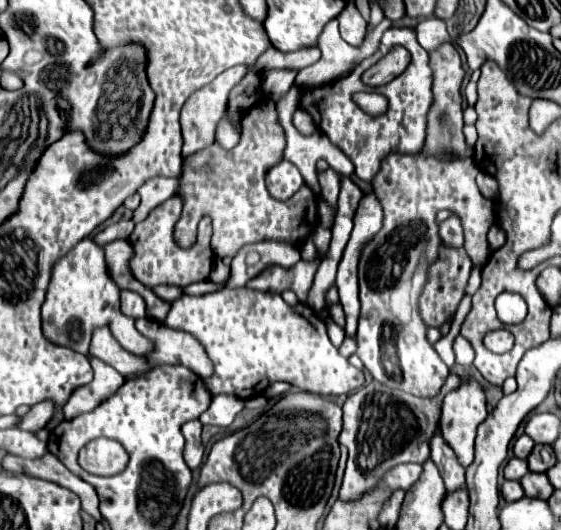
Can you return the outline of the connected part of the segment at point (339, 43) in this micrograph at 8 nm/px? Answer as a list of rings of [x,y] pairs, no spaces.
[[[385,18],[381,24],[377,24],[377,26],[369,32],[369,36],[365,38],[365,42],[363,42],[361,46],[351,46],[351,44],[347,44],[347,42],[343,42],[343,40],[341,40],[337,20],[331,20],[331,22],[327,24],[327,28],[323,28],[323,32],[321,32],[321,36],[319,36],[321,60],[319,60],[317,64],[311,64],[311,66],[307,66],[307,68],[299,70],[299,74],[297,74],[297,78],[295,78],[295,84],[297,84],[297,86],[301,86],[301,88],[325,86],[325,84],[329,84],[329,82],[333,82],[333,80],[341,78],[341,76],[345,76],[345,74],[353,72],[353,68],[355,68],[355,66],[359,66],[365,58],[373,56],[373,54],[379,50],[381,36],[383,36],[383,32],[385,32],[389,26],[391,26],[391,20],[387,20],[387,18]]]

